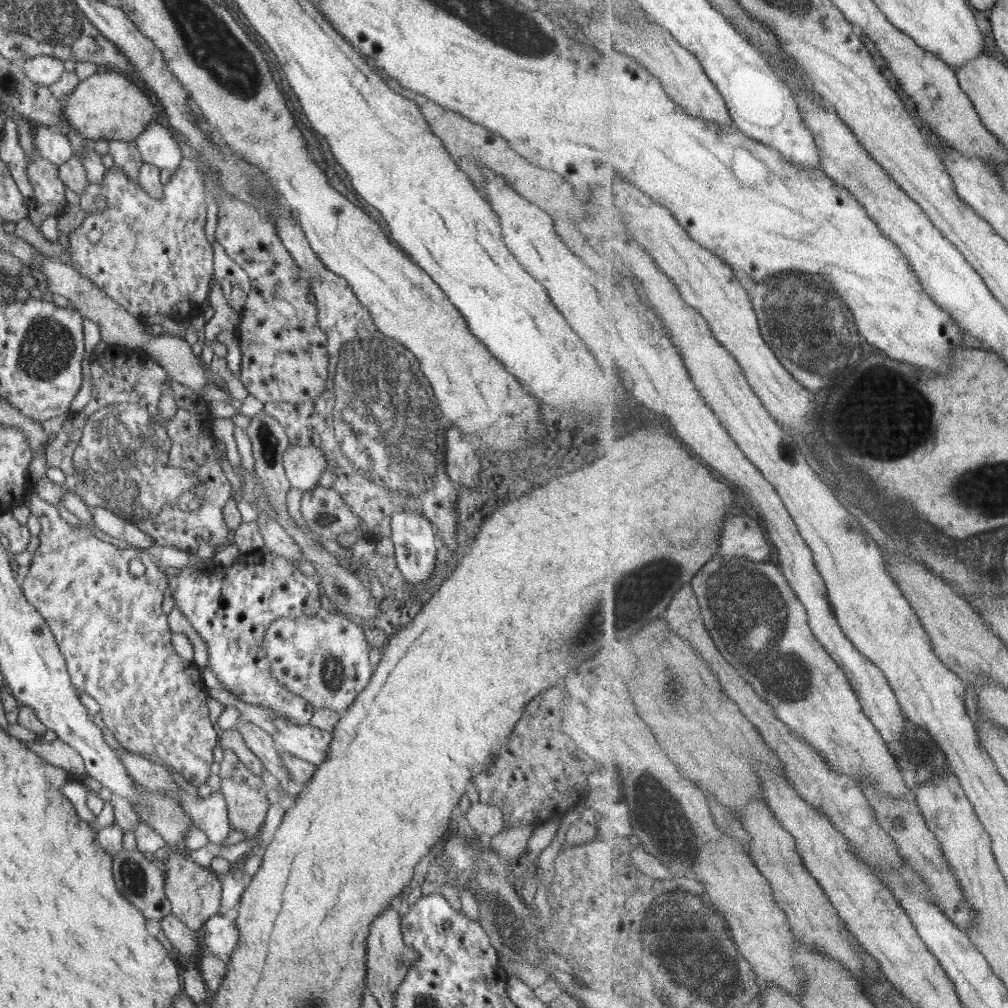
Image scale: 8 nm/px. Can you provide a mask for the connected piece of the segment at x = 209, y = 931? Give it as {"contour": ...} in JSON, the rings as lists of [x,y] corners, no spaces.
{"contour":[[[221,914],[211,916],[204,924],[204,942],[226,962],[236,949],[238,935],[240,932],[236,928],[236,922]]]}

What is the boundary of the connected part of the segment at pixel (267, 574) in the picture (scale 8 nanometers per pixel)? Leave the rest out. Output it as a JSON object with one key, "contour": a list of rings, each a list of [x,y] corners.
{"contour":[[[258,550],[257,553],[248,556],[242,553],[235,558],[240,564],[232,562],[228,567],[217,566],[213,572],[182,569],[168,579],[168,586],[175,606],[208,646],[207,666],[239,700],[240,706],[262,706],[272,710],[278,718],[282,716],[282,720],[304,726],[309,724],[316,708],[274,677],[262,642],[270,622],[284,617],[314,616],[327,604],[316,577],[302,574],[286,557],[272,554],[270,550]]]}

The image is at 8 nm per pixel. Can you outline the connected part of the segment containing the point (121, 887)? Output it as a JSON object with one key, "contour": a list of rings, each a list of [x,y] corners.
{"contour":[[[123,848],[113,857],[112,872],[118,893],[136,906],[146,920],[160,922],[160,919],[171,912],[170,901],[165,895],[163,871],[156,866],[149,855],[144,855],[138,850]]]}

